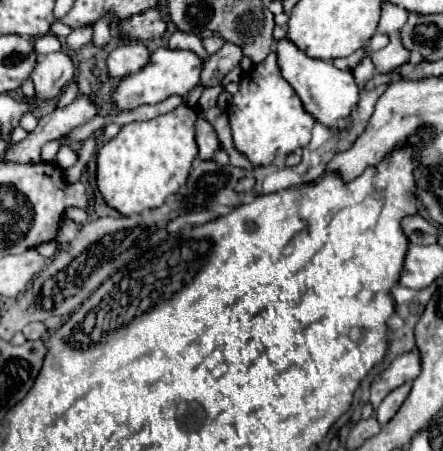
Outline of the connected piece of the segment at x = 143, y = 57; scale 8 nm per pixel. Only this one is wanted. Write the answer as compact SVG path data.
M124 44L108 56L108 72L112 78L126 78L150 64L150 50L144 44Z

